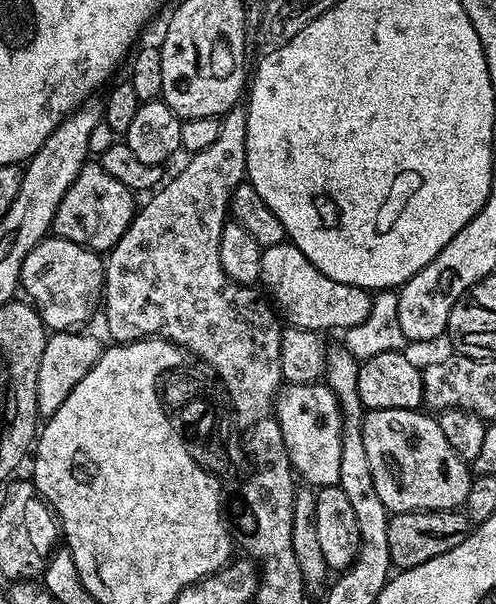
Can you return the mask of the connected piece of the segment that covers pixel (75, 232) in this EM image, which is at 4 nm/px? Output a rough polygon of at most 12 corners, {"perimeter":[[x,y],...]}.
{"perimeter":[[102,163],[65,190],[54,235],[106,254],[136,197]]}

